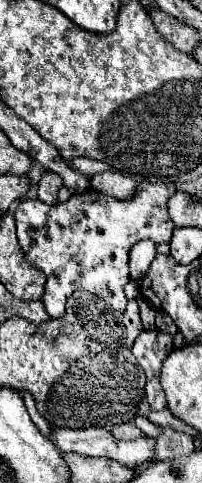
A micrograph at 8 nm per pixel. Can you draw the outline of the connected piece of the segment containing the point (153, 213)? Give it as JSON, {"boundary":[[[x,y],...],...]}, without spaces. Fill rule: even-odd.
{"boundary":[[[138,182],[136,194],[130,200],[116,200],[112,196],[88,190],[84,194],[74,194],[68,202],[48,206],[42,200],[22,200],[16,208],[16,228],[18,228],[18,242],[26,254],[26,260],[32,266],[38,266],[46,274],[46,292],[42,302],[50,318],[60,318],[64,314],[66,300],[76,290],[86,290],[102,300],[106,300],[114,310],[126,308],[124,286],[128,284],[128,252],[140,240],[154,240],[154,242],[170,242],[174,224],[168,216],[168,198],[176,192],[174,184],[164,182]]]}

